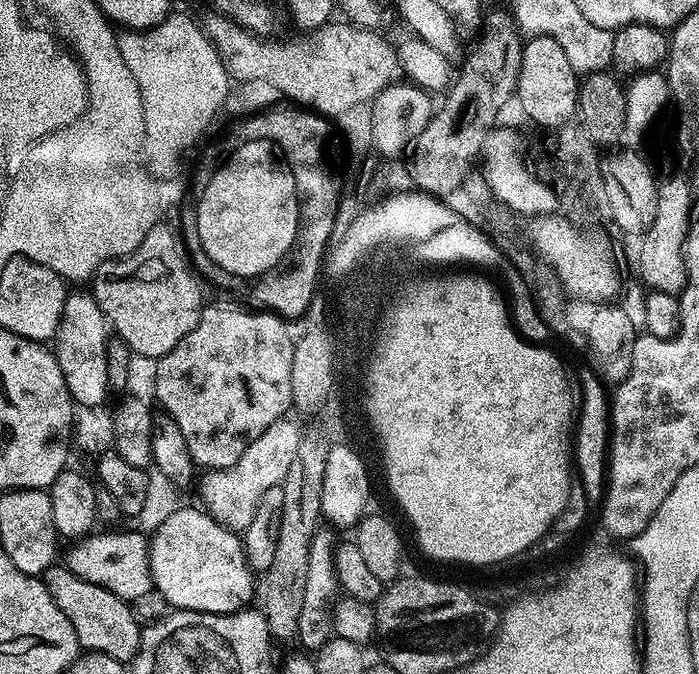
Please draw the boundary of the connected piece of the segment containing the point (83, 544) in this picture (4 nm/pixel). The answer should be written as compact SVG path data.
M108 532L105 536L89 534L73 543L68 552L66 567L78 578L86 578L86 582L94 582L94 586L102 586L102 590L110 590L118 598L129 602L137 602L149 591L153 591L152 570L150 564L150 540L140 532Z

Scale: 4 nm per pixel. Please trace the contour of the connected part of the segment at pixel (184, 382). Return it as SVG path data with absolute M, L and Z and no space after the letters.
M205 303L202 314L198 318L198 326L194 326L194 330L190 330L190 334L186 334L186 338L182 338L182 342L178 342L178 346L174 346L174 350L170 350L164 356L159 357L155 361L156 364L156 400L161 404L163 411L178 426L178 430L182 430L182 438L186 438L186 450L190 450L192 455L192 463L200 470L219 470L221 468L229 468L238 462L238 458L242 458L242 454L246 450L246 446L250 446L250 442L254 442L254 438L258 438L266 430L270 430L270 426L274 426L274 422L285 419L289 415L288 407L293 407L292 398L292 363L294 362L294 336L288 333L289 325L285 323L281 317L263 310L253 310L251 307L235 308L232 304L212 304Z

